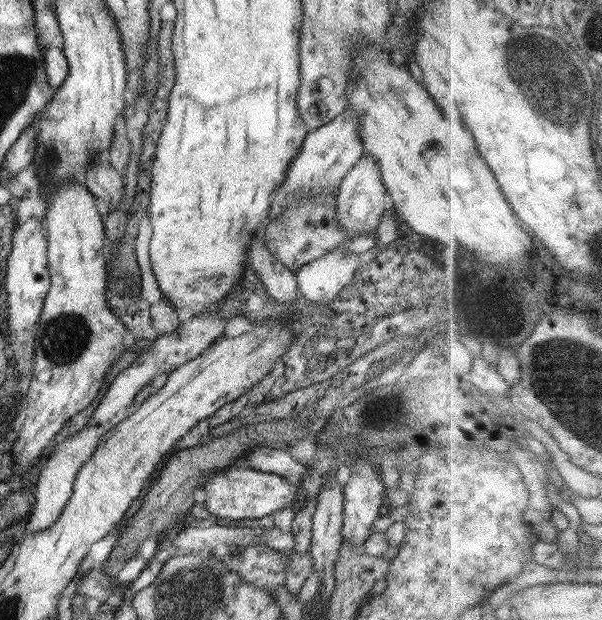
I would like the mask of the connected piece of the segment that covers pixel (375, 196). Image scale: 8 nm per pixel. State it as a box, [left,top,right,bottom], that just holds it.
[335,154,385,234]

